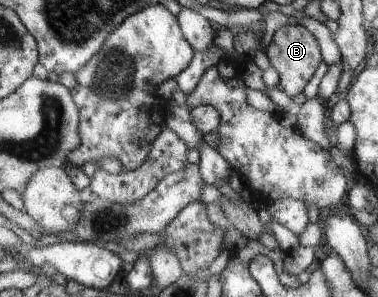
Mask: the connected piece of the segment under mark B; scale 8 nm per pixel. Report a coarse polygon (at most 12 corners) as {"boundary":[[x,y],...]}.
{"boundary":[[280,26],[266,52],[293,97],[323,63],[317,37]]}

